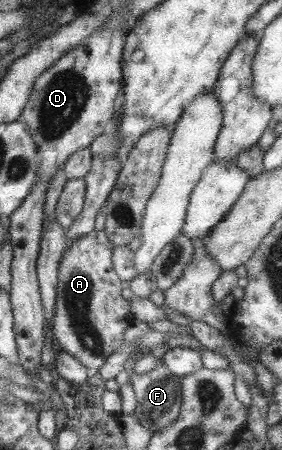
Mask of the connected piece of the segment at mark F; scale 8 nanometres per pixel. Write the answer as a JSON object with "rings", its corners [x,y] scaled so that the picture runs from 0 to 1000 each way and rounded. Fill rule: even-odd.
{"rings":[[[582,793],[560,800],[557,816],[507,831],[472,829],[465,853],[486,887],[479,924],[496,933],[496,942],[528,953],[539,964],[603,947],[631,933],[649,896],[645,838],[617,831],[585,807]]]}

